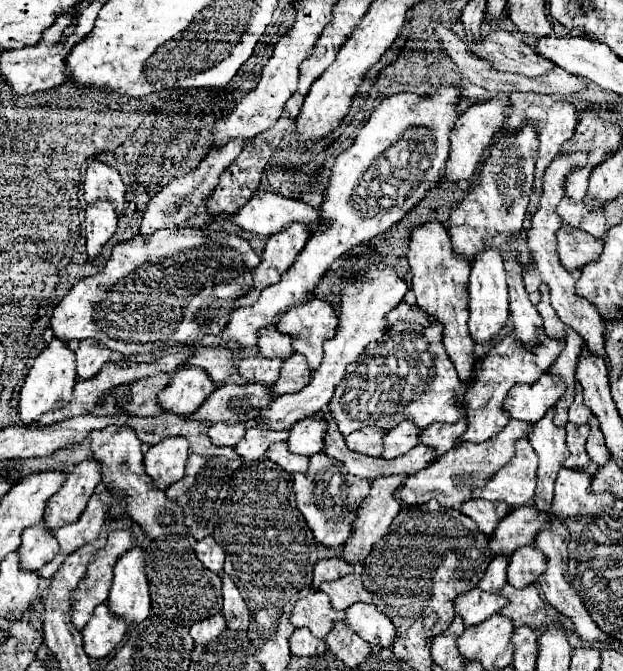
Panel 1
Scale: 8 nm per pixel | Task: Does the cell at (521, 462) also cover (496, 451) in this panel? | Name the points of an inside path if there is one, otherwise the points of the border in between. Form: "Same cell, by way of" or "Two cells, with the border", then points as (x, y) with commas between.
Two cells, with the border (473, 498), (474, 489), (482, 488), (502, 467), (510, 463), (515, 455), (516, 441), (521, 438), (528, 438)

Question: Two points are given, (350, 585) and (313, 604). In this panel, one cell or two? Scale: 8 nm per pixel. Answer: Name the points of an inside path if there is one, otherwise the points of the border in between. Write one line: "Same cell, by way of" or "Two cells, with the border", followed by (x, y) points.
Two cells, with the border (319, 590), (326, 592), (326, 595), (328, 595), (328, 597), (330, 598), (332, 609), (344, 612)

